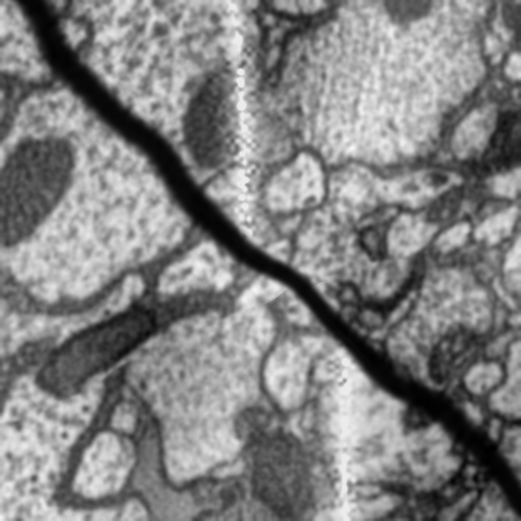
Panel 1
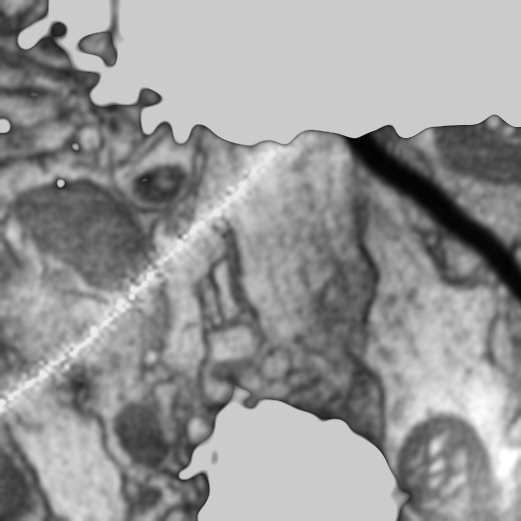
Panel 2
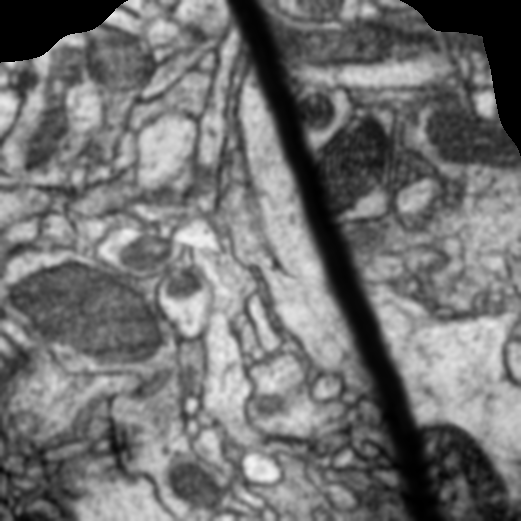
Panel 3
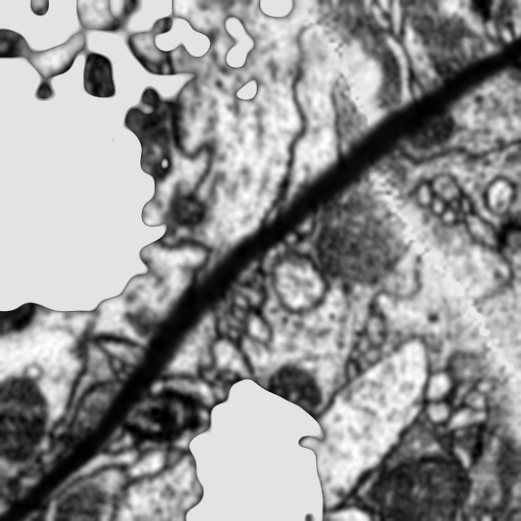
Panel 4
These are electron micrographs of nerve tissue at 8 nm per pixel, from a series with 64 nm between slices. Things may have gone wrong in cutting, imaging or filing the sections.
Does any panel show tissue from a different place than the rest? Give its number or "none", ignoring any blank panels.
1

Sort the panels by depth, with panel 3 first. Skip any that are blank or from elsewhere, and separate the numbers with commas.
3, 2, 4

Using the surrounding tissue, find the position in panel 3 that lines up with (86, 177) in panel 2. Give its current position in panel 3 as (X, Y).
(70, 259)

